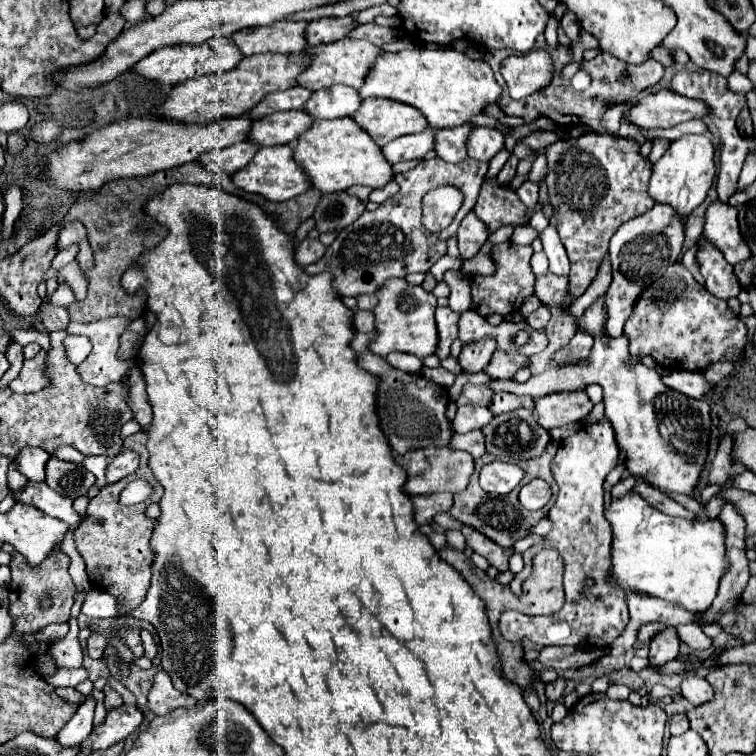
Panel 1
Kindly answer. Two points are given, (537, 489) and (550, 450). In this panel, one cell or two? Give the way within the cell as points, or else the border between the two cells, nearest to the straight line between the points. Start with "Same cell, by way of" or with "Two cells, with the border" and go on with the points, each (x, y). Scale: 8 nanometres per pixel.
Two cells, with the border (528, 482), (531, 482), (533, 479), (542, 479), (545, 480), (550, 485), (551, 488)

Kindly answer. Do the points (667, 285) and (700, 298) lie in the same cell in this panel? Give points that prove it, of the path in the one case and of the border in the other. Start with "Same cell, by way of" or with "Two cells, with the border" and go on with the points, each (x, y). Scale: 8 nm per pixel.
Same cell, by way of (683, 295)

